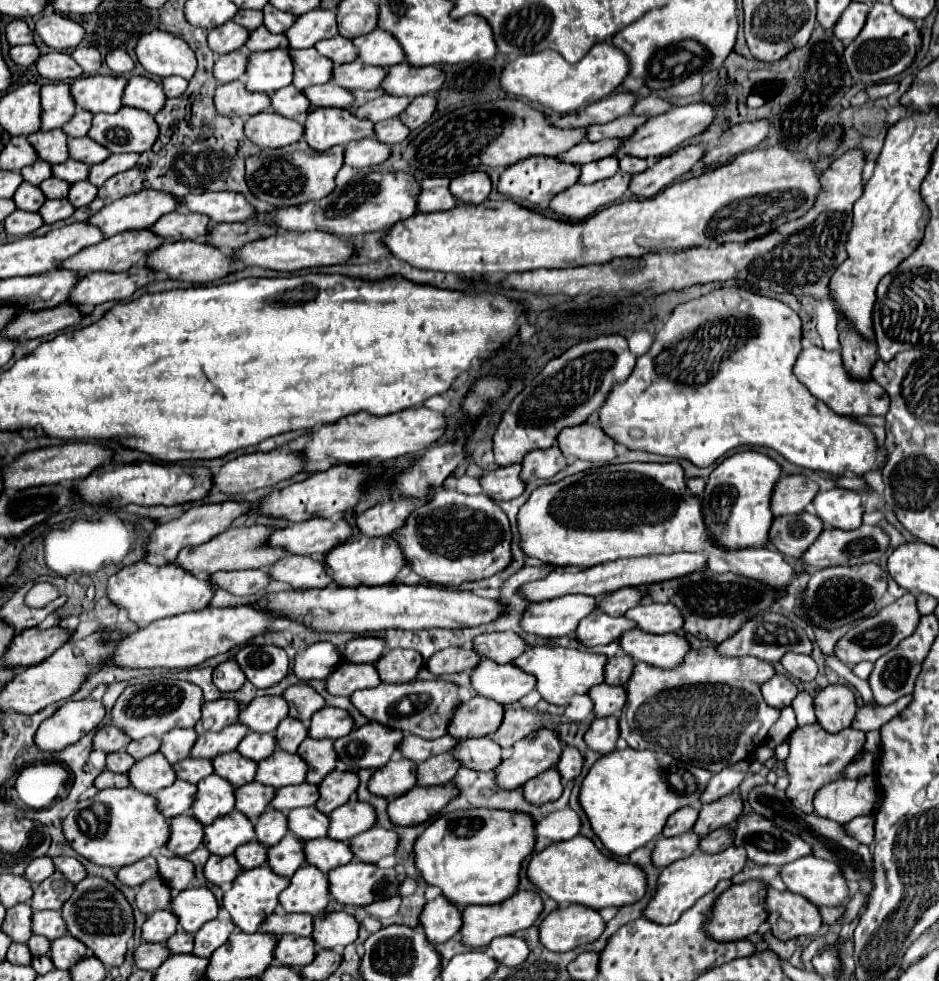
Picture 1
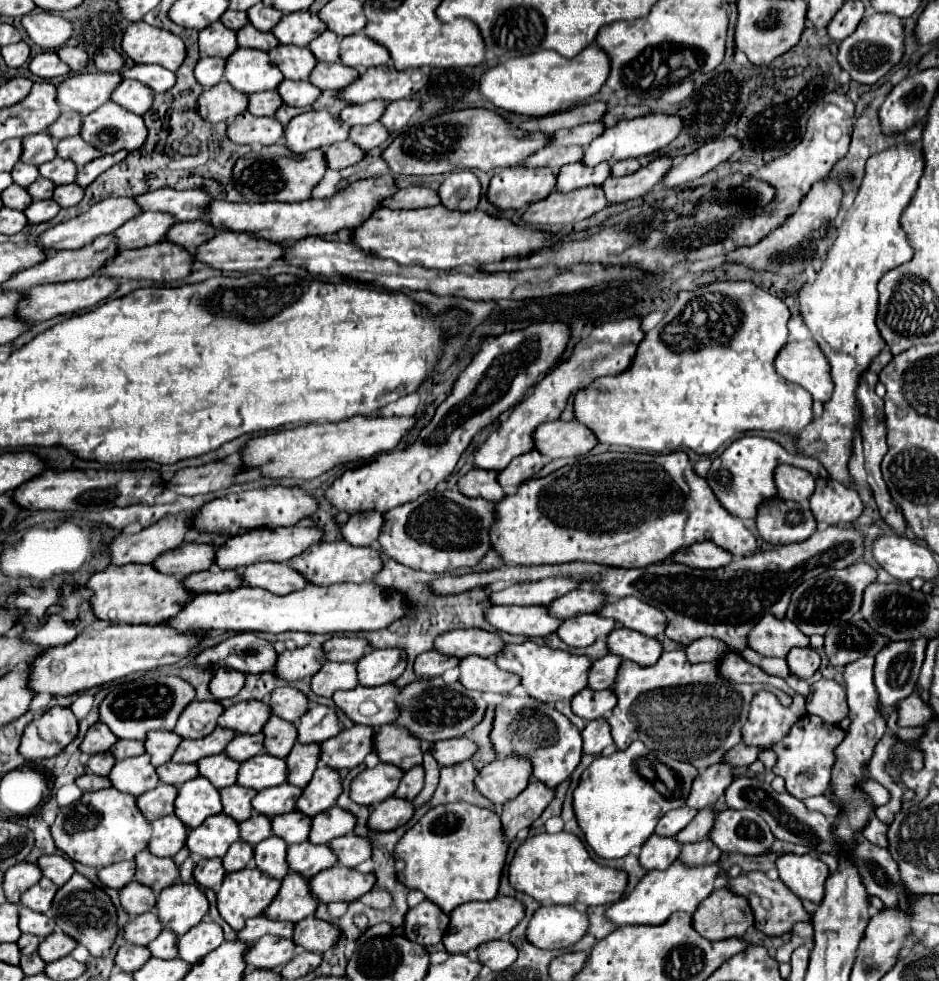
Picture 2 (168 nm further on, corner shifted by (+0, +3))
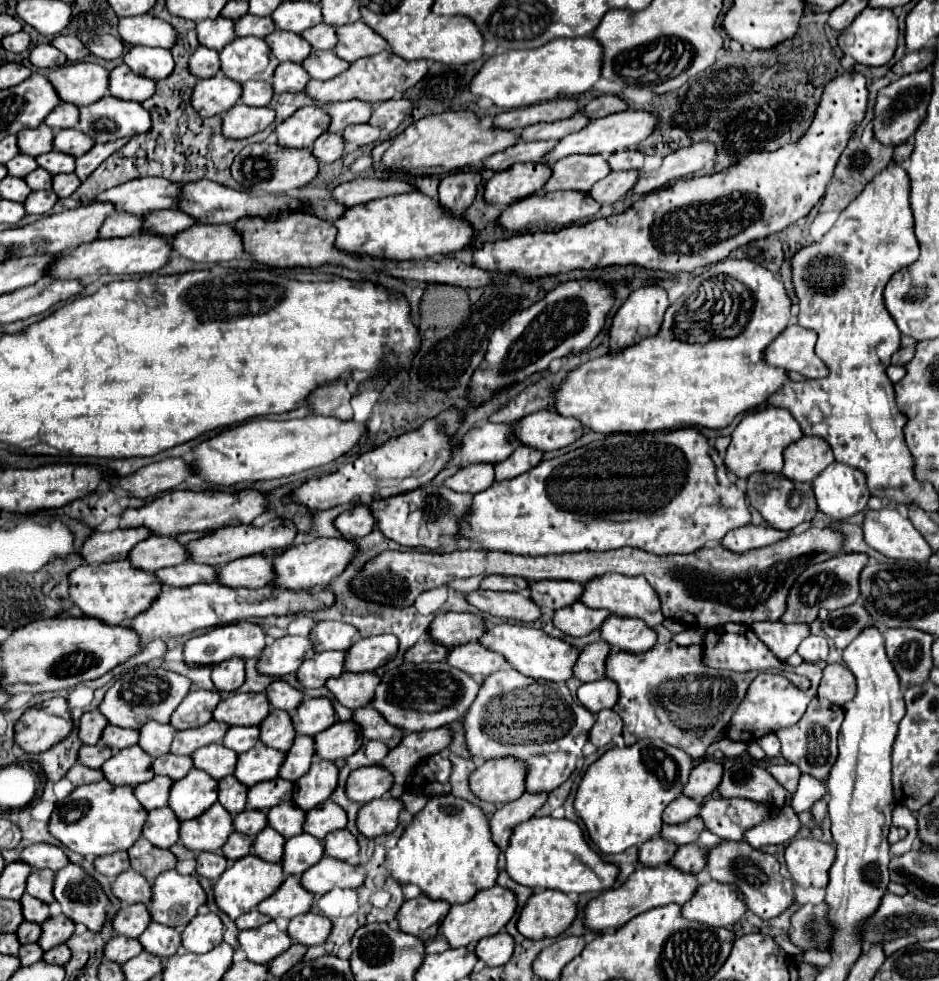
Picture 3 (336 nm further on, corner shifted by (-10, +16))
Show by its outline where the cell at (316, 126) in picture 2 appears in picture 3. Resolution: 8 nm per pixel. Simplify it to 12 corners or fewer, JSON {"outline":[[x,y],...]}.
{"outline":[[304,106],[274,128],[278,146],[312,148],[328,116]]}

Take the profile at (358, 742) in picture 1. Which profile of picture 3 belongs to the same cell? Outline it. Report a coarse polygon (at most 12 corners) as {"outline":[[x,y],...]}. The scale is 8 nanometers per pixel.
{"outline":[[336,722],[314,738],[318,758],[336,762],[364,744],[354,722]]}

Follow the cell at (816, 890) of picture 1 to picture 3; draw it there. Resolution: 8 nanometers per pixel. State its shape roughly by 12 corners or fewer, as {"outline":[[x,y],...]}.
{"outline":[[796,838],[786,866],[796,884],[826,888],[834,846]]}

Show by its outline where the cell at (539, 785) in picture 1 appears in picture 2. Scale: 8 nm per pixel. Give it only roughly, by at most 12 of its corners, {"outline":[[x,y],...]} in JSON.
{"outline":[[530,783],[504,803],[500,817],[508,841],[530,827],[556,789]]}

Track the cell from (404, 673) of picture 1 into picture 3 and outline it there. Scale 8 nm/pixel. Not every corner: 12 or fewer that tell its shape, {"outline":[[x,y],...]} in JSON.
{"outline":[[390,634],[356,640],[346,670],[374,672],[398,652]]}

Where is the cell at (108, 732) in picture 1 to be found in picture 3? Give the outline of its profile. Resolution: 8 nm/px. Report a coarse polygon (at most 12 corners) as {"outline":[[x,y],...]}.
{"outline":[[98,710],[84,712],[78,726],[82,744],[98,744],[108,720]]}

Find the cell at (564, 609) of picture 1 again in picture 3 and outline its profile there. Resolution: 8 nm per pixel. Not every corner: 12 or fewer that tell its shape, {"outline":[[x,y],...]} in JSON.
{"outline":[[478,588],[464,598],[496,618],[534,622],[540,608],[524,592]]}

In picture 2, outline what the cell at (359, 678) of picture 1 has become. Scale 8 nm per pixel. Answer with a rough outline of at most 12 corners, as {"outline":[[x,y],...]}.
{"outline":[[324,663],[310,679],[316,695],[332,697],[360,685],[356,663]]}

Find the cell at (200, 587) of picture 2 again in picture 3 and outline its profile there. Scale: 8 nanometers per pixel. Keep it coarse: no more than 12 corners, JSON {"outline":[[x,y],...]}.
{"outline":[[184,562],[154,572],[162,586],[210,584],[212,566]]}

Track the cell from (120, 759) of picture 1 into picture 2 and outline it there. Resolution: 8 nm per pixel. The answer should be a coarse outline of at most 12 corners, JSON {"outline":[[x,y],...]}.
{"outline":[[110,751],[92,755],[86,767],[96,775],[108,775],[116,759]]}

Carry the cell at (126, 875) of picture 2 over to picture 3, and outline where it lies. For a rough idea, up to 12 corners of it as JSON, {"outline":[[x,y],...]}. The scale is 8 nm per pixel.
{"outline":[[126,852],[98,856],[96,872],[116,878],[130,868]]}

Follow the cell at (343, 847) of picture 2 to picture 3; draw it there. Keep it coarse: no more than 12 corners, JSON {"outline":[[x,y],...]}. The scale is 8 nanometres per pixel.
{"outline":[[346,828],[330,832],[324,854],[354,862],[358,842]]}

